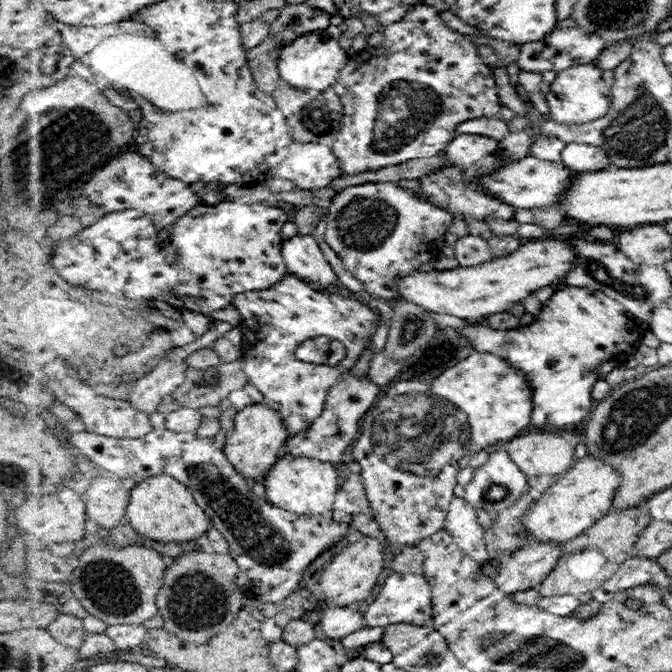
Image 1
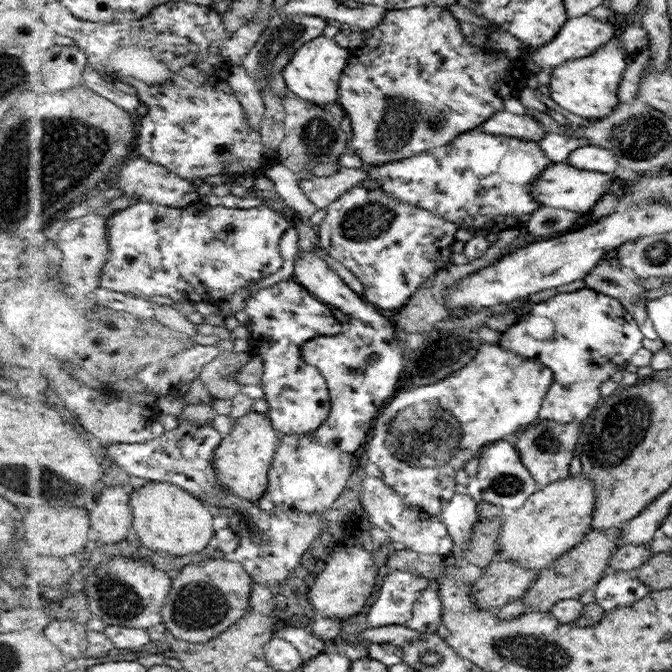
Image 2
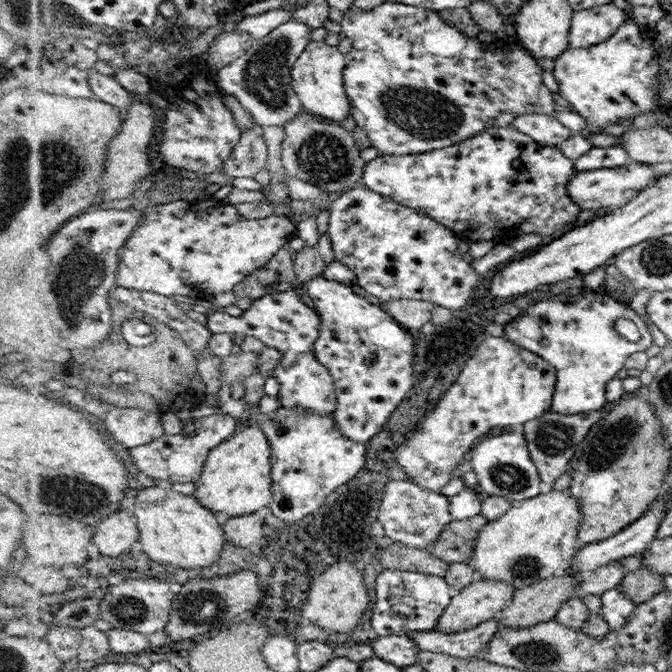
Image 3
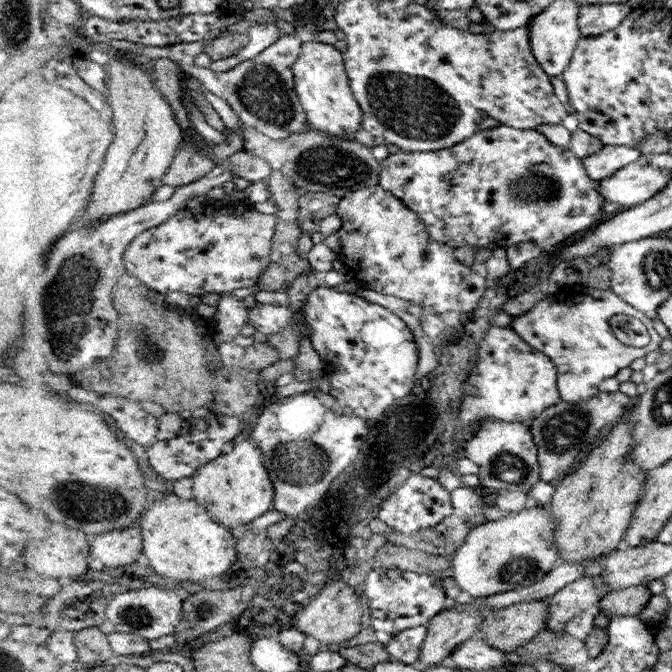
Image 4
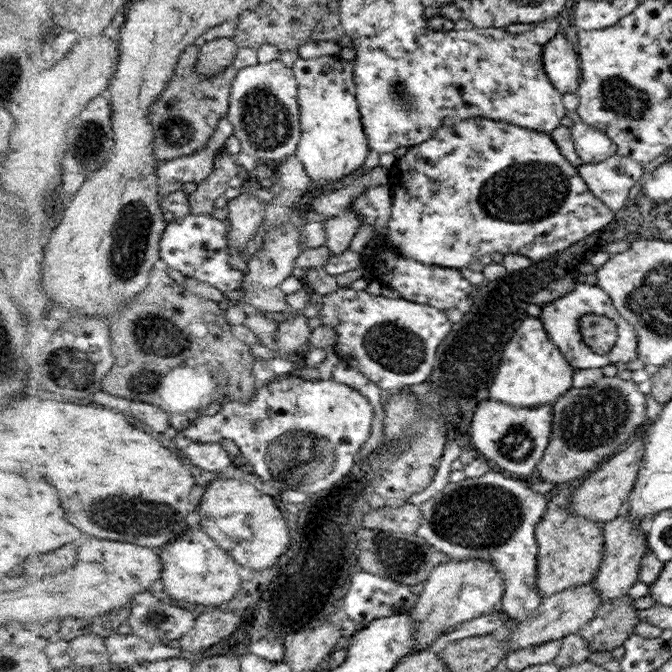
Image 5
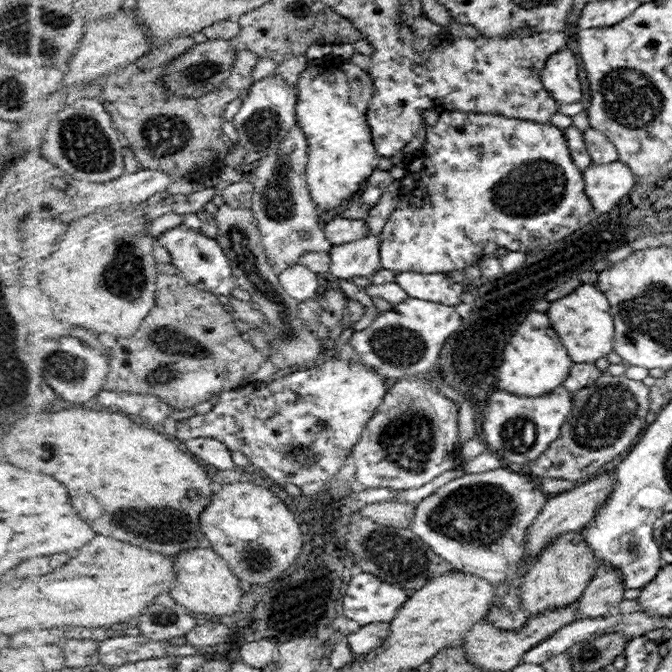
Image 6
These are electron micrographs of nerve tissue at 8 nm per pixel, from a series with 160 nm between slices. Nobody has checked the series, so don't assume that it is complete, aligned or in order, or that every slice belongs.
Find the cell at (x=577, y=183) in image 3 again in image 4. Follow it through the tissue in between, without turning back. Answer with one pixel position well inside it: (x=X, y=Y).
(x=635, y=184)

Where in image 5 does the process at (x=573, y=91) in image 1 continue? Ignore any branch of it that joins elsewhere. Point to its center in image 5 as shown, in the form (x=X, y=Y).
(x=638, y=79)

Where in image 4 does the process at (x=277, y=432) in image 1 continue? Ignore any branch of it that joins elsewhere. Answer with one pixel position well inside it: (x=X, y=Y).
(x=238, y=488)

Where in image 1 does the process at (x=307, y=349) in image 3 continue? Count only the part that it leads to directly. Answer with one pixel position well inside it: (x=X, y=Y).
(x=276, y=321)

